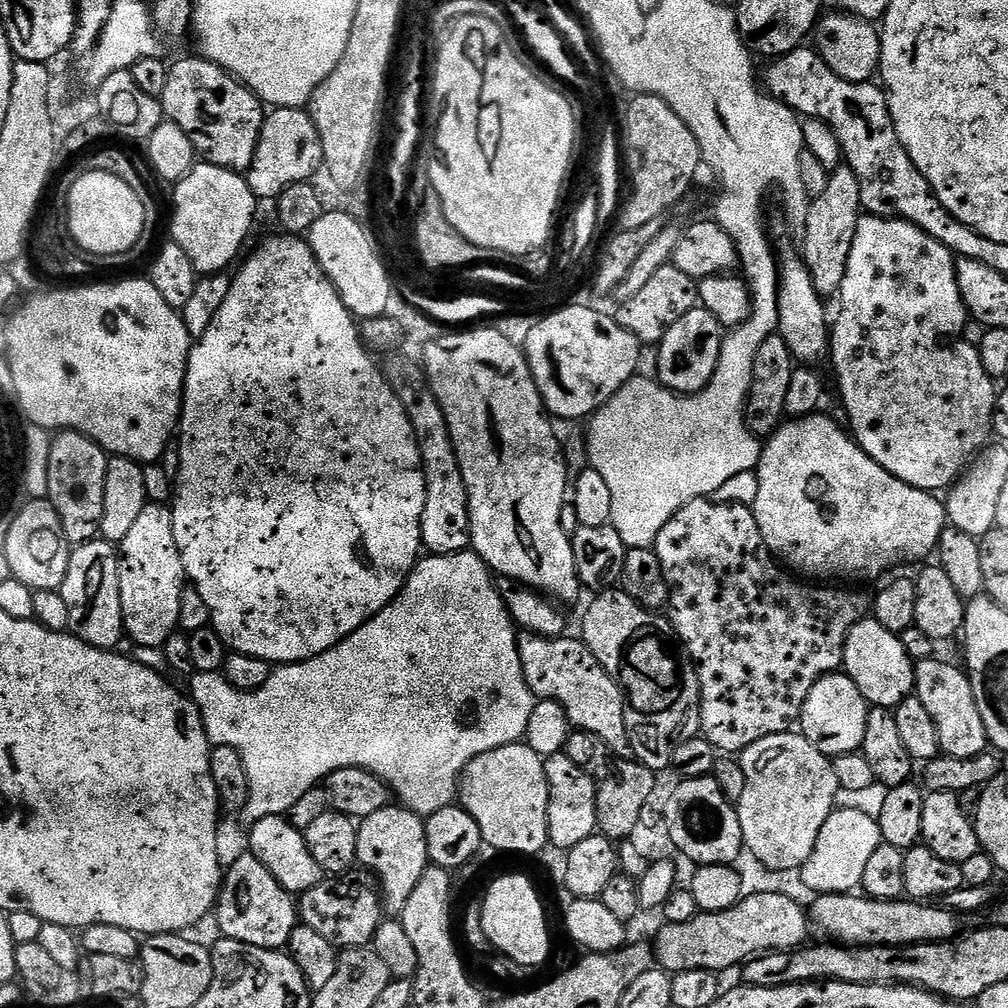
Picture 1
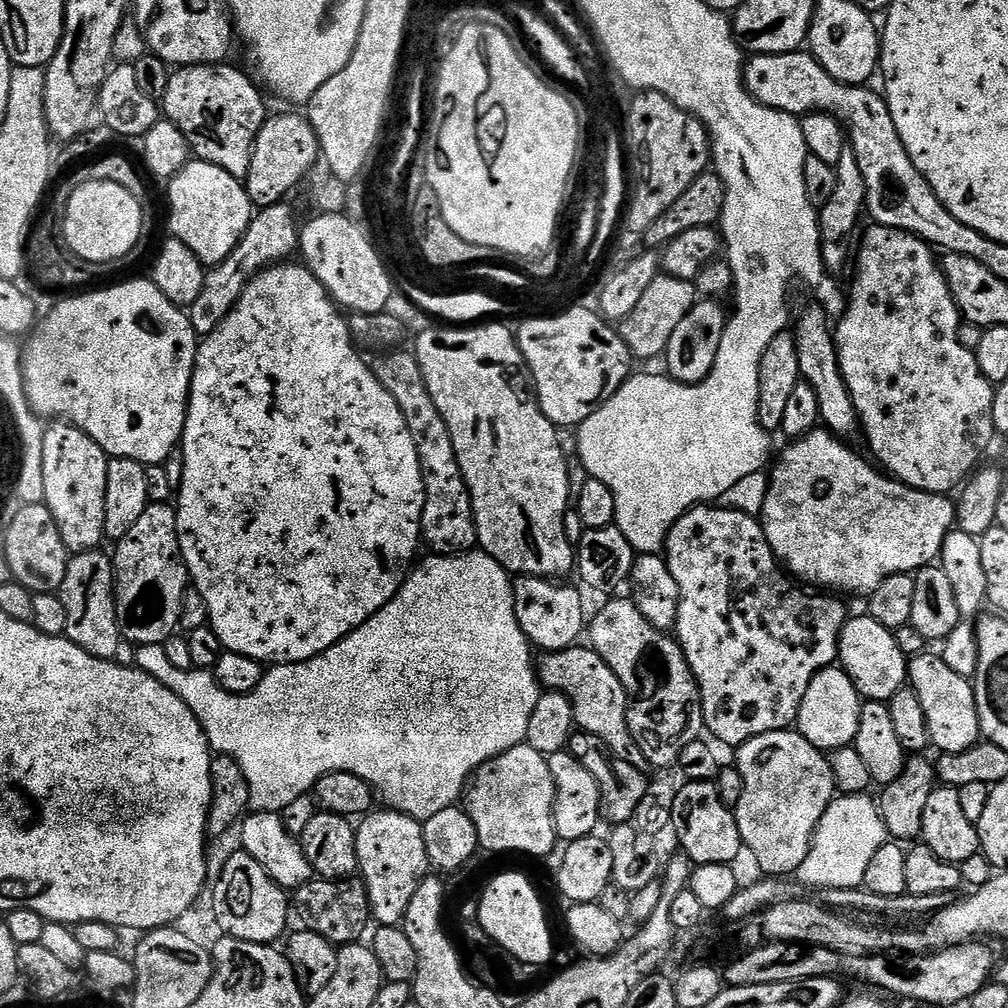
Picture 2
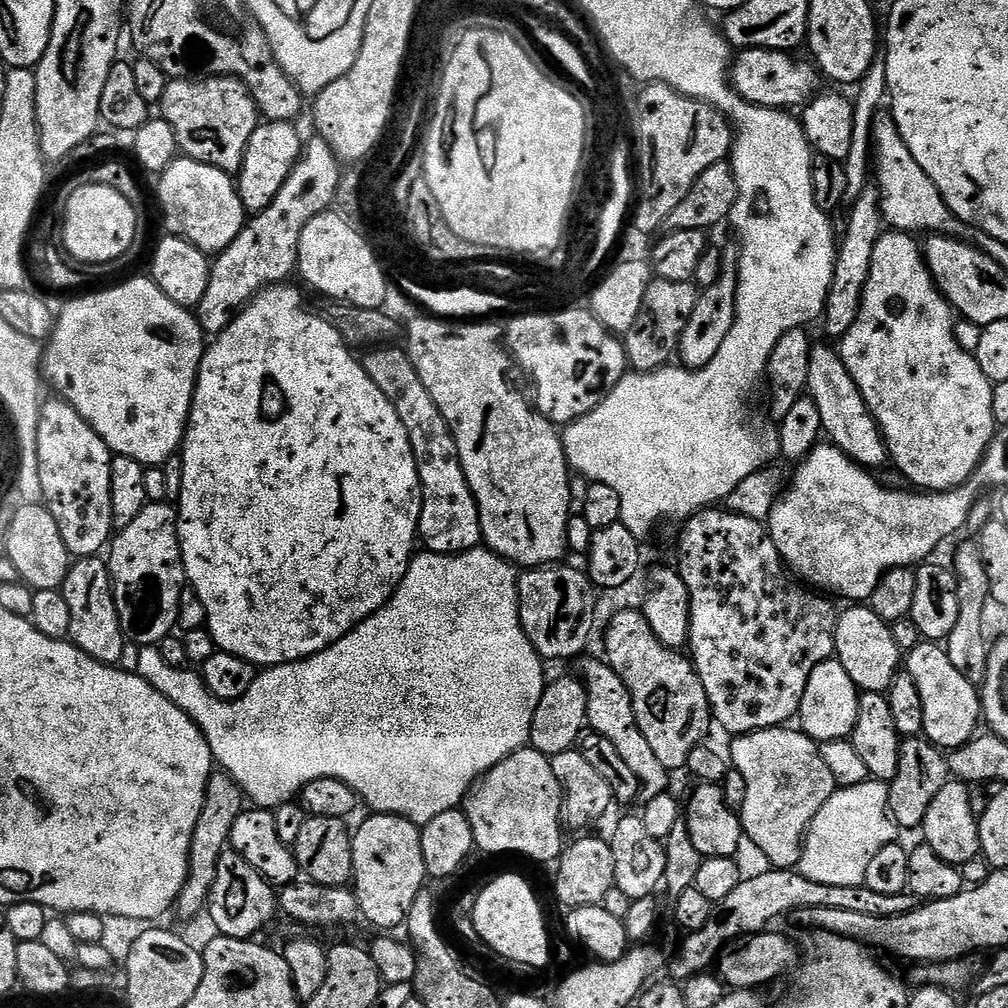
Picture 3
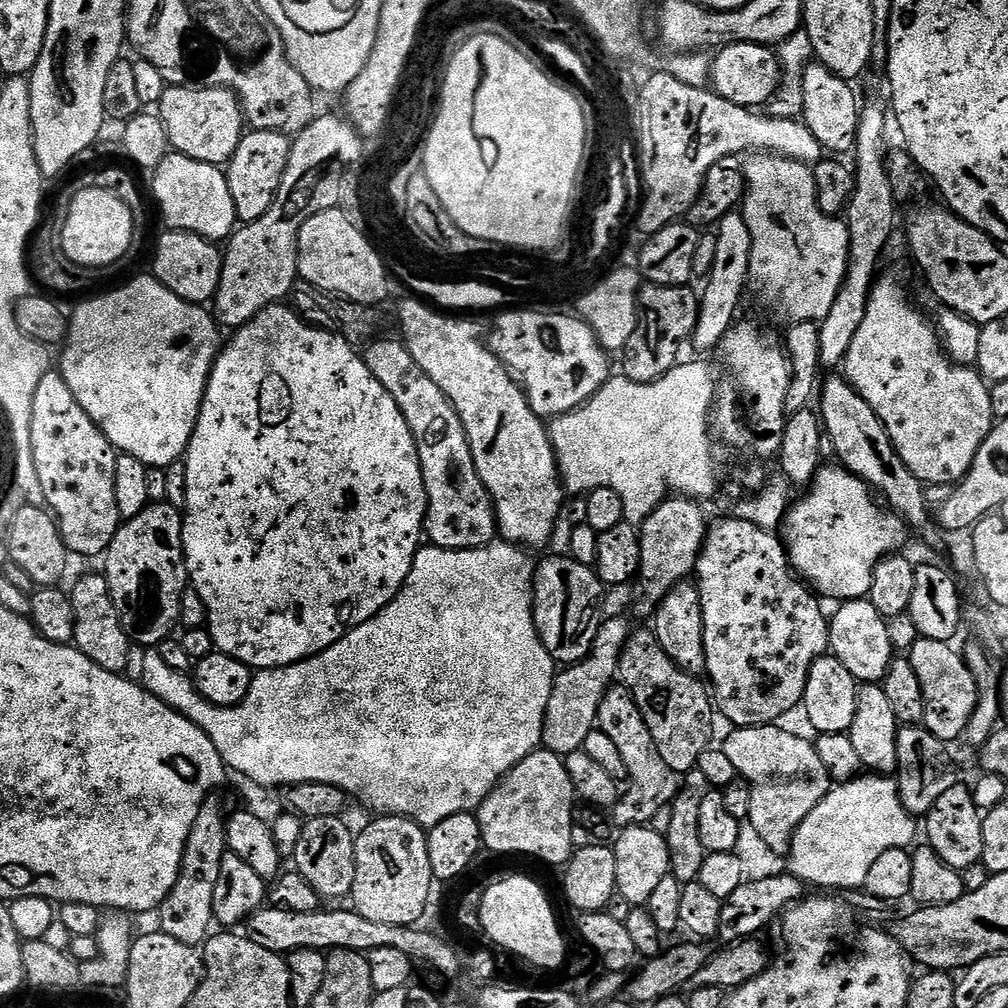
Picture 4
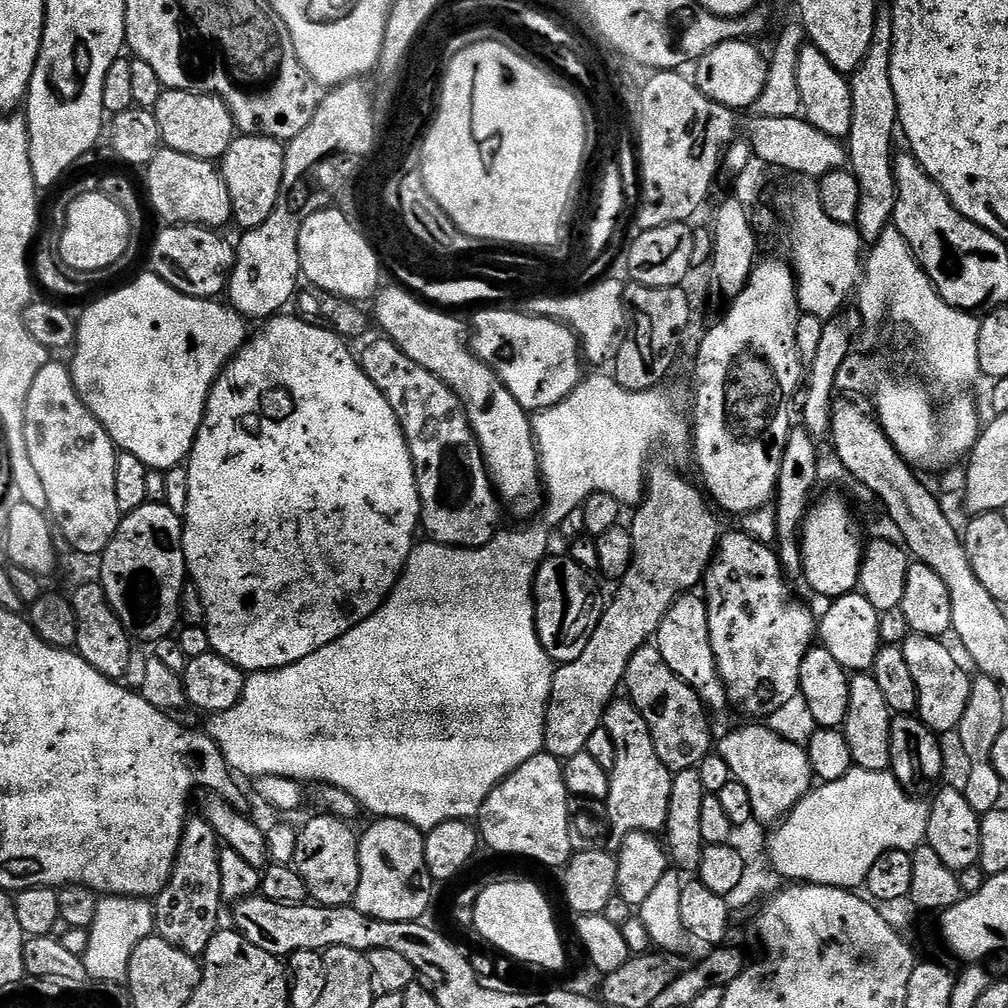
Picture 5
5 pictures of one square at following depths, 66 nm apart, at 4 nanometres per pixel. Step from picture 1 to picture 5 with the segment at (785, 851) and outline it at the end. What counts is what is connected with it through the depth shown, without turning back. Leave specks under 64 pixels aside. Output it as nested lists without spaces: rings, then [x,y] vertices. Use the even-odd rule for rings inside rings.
[[[767,725],[744,726],[728,733],[717,741],[716,752],[728,764],[731,777],[746,786],[753,819],[762,825],[779,823],[814,786],[815,776],[805,747],[786,741]]]

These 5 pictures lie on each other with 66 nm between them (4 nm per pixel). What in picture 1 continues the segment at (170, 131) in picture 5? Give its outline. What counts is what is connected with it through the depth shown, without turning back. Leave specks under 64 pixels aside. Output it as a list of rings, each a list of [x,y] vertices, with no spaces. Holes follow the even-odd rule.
[[[193,54],[189,60],[180,60],[176,65],[173,63],[169,67],[166,90],[159,101],[164,105],[165,117],[182,126],[182,130],[186,130],[186,138],[190,138],[190,142],[196,147],[197,157],[219,168],[247,173],[258,150],[258,138],[262,134],[266,105],[245,84],[234,79],[225,68],[219,68],[212,60],[205,60]]]

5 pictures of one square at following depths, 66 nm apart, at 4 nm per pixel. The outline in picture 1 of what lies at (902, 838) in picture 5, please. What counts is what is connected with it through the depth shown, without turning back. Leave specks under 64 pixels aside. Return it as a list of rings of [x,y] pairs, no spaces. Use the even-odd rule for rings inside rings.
[[[837,807],[826,818],[809,860],[799,870],[802,882],[810,886],[813,894],[859,889],[862,874],[866,871],[866,862],[874,855],[874,850],[878,850],[880,843],[880,821],[873,813],[871,816],[860,808]]]

